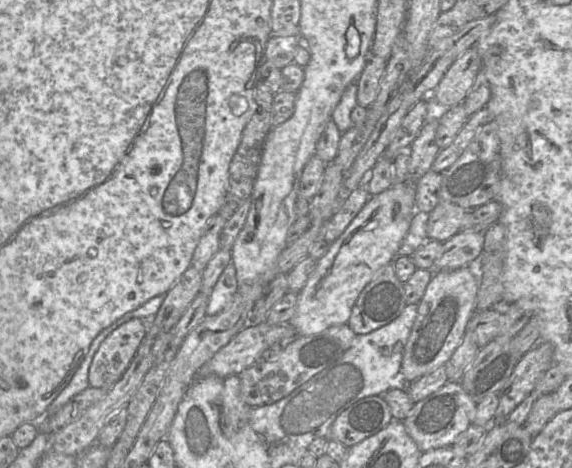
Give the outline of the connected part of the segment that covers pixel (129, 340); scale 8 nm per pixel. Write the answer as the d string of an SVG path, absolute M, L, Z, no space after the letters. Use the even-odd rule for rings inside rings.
M132 318L113 330L93 357L89 386L111 389L127 370L147 332L148 321L139 318Z

